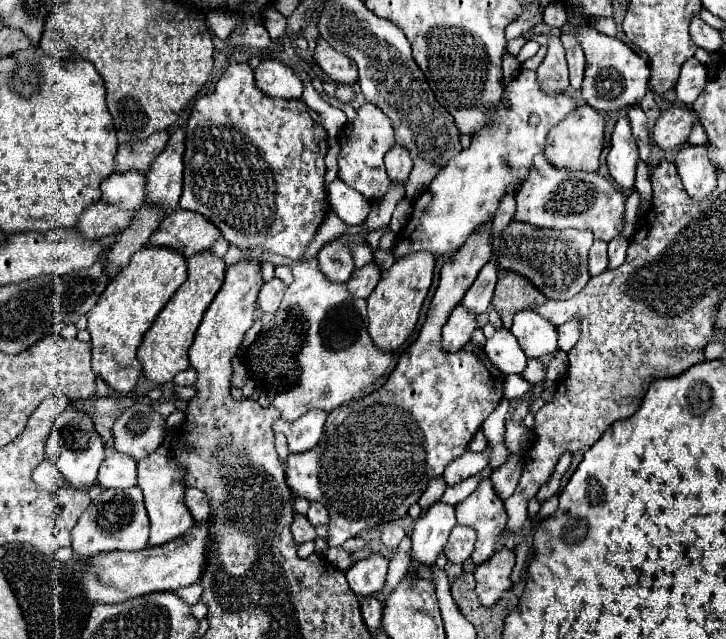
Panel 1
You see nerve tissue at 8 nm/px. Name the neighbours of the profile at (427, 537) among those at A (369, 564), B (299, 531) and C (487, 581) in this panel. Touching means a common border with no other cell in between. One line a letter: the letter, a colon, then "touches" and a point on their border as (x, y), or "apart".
A: apart
B: apart
C: apart

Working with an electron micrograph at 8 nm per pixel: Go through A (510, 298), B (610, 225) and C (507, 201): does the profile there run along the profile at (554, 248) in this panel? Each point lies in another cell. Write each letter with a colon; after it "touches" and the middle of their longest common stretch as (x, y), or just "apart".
A: touches (527, 278)
B: touches (555, 229)
C: touches (502, 230)

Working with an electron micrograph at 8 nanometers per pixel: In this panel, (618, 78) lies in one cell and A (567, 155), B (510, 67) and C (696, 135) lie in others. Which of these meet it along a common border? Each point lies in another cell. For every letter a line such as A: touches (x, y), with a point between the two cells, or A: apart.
A: touches (594, 109)
B: apart
C: apart

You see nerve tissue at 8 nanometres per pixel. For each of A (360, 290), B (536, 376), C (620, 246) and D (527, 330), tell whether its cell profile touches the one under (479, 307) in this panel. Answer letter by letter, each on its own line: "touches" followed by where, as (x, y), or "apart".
A: apart
B: apart
C: apart
D: apart

